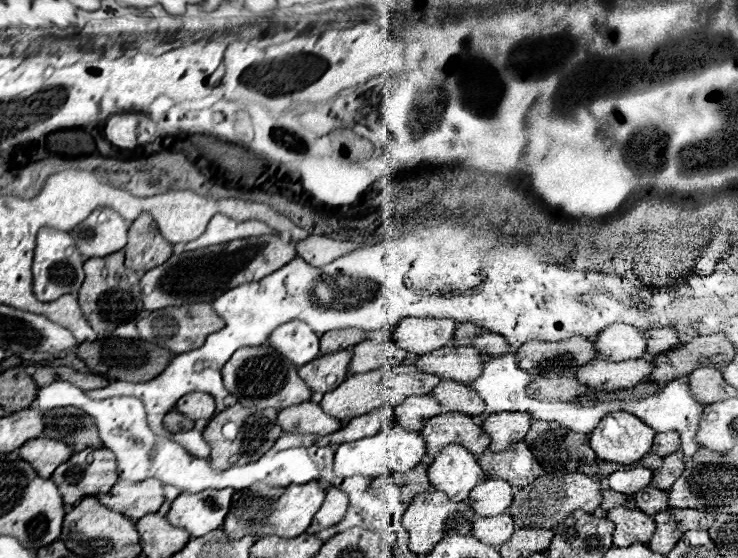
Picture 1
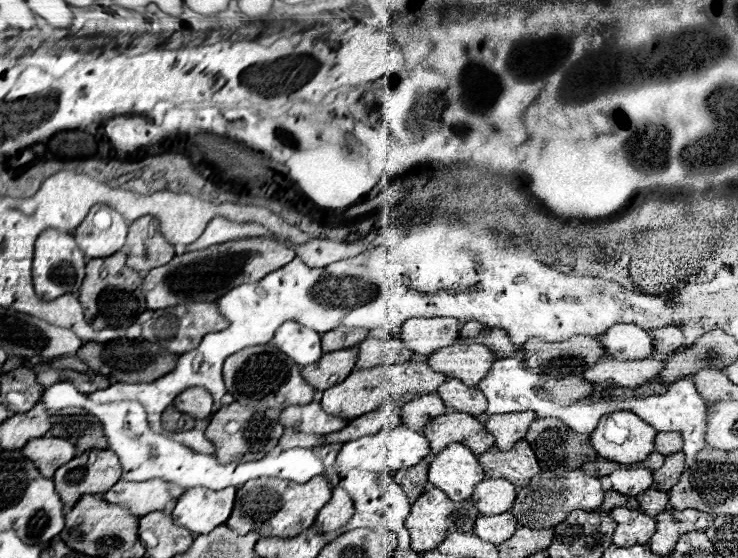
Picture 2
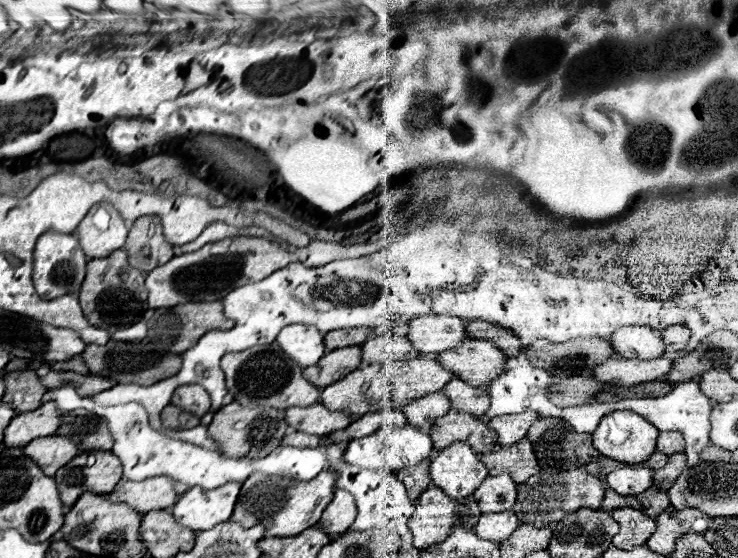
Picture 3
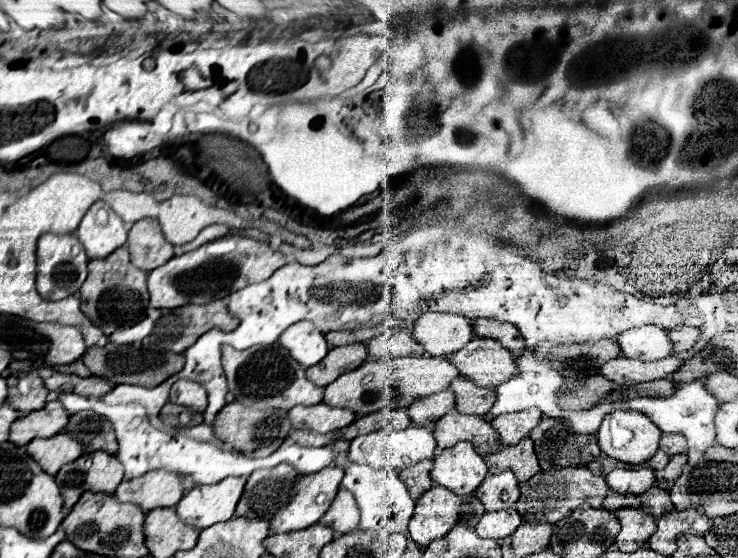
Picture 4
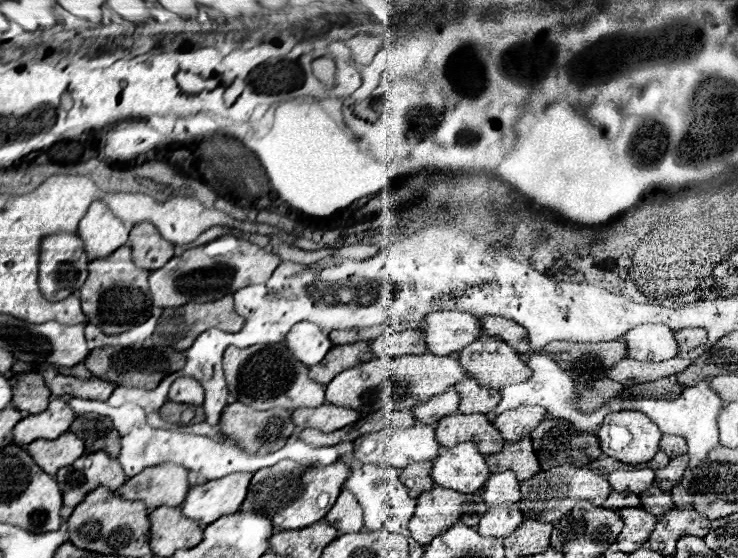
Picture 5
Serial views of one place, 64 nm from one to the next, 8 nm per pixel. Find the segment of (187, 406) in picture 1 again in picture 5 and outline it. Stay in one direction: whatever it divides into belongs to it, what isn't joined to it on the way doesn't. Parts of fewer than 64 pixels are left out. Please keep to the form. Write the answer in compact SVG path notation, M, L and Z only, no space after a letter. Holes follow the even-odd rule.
M178 378L170 386L170 398L172 402L196 402L198 406L202 406L204 390L202 384L194 378Z

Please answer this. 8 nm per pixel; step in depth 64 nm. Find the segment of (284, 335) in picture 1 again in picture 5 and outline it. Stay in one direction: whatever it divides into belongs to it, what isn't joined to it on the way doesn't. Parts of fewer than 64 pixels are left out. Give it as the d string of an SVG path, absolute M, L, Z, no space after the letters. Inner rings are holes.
M298 322L292 326L288 332L284 344L304 362L306 366L316 366L318 362L324 360L324 356L332 350L332 342L326 332L322 332L316 324L312 322Z

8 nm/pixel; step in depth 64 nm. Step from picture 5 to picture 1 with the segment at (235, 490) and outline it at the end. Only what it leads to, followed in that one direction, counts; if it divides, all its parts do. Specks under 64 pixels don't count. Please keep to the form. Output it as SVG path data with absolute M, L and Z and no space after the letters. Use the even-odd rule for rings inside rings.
M232 488L224 490L202 490L202 492L184 492L180 494L168 512L168 520L174 526L184 526L192 538L206 536L208 532L222 526L230 502L232 502Z

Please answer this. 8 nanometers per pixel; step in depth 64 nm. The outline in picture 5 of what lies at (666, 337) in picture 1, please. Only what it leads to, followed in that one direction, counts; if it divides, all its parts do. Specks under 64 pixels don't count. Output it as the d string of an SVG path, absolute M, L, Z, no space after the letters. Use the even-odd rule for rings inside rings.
M686 328L686 330L676 332L676 340L680 342L680 352L690 352L708 340L708 332L696 330L696 328Z

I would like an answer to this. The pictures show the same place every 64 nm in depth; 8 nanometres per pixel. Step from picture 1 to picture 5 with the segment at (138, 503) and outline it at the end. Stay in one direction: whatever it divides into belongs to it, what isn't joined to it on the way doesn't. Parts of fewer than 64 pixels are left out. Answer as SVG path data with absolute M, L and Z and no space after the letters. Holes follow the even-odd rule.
M178 464L148 466L130 478L118 494L122 498L142 500L150 510L156 506L180 506L190 490L188 470Z

